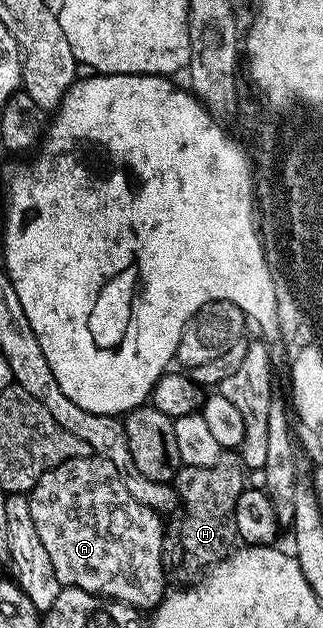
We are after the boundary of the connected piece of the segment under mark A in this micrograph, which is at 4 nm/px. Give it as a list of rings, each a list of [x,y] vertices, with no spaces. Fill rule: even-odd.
[[[72,458],[55,468],[51,468],[33,486],[27,495],[29,507],[31,508],[31,520],[35,520],[35,530],[39,532],[39,540],[43,540],[43,548],[47,548],[47,556],[51,556],[51,568],[55,576],[60,580],[62,586],[74,586],[83,588],[92,594],[98,594],[100,598],[114,598],[116,602],[122,602],[128,606],[137,607],[138,611],[152,611],[167,593],[165,587],[165,526],[161,523],[162,515],[158,511],[147,508],[127,492],[127,484],[119,476],[115,464],[106,458]]]

